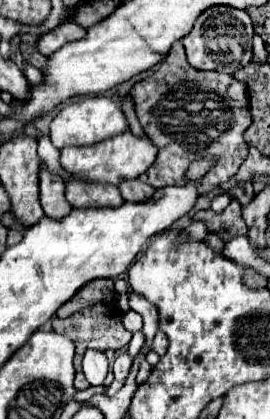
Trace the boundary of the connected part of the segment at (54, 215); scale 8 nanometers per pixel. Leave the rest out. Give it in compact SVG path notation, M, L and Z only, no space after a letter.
M44 165L40 169L40 203L50 219L64 219L72 211L72 205L64 197L64 181L48 173Z

